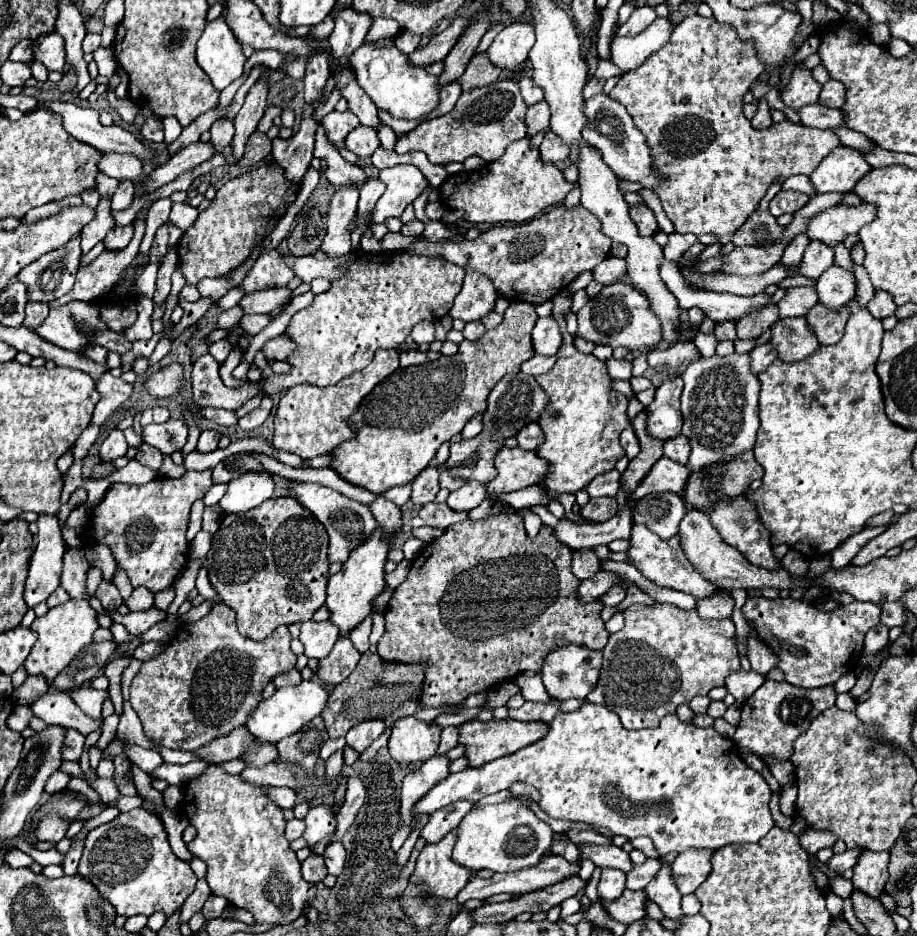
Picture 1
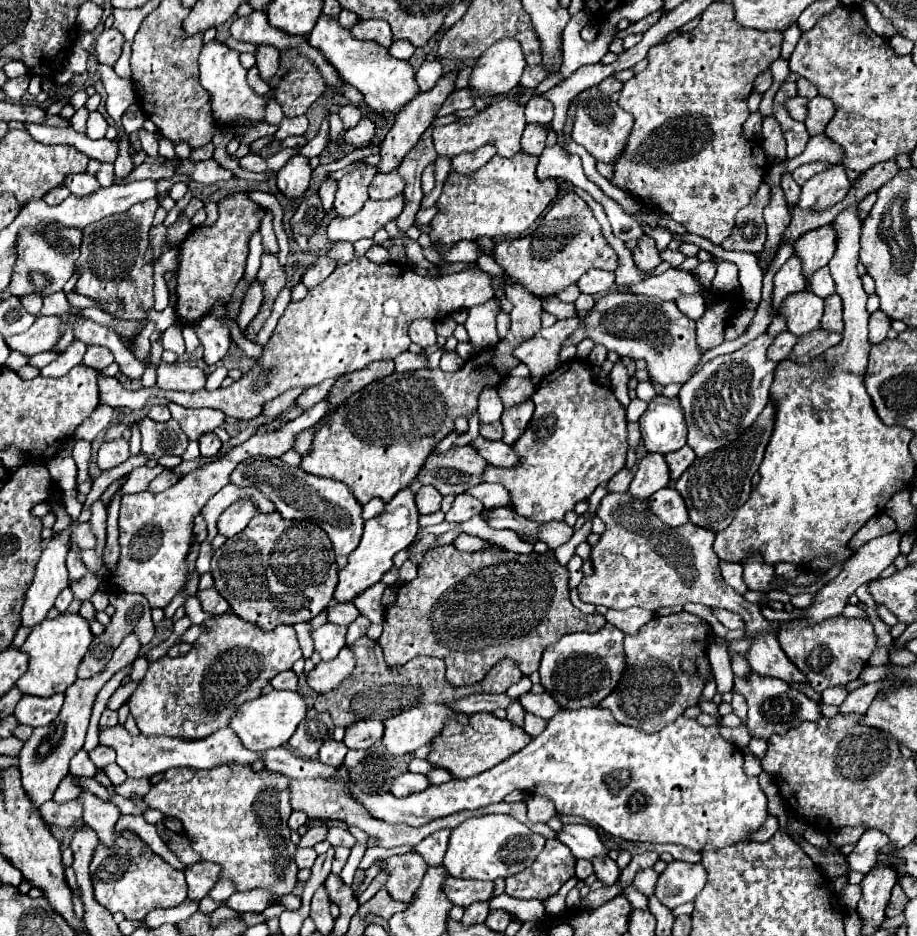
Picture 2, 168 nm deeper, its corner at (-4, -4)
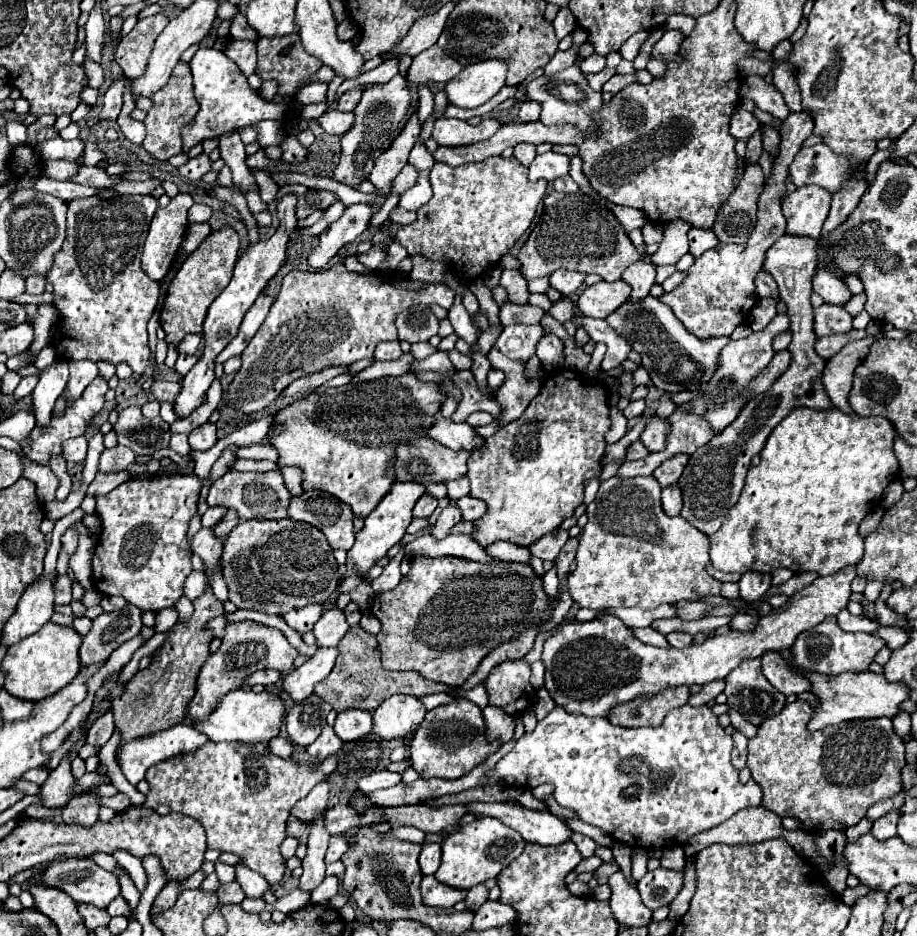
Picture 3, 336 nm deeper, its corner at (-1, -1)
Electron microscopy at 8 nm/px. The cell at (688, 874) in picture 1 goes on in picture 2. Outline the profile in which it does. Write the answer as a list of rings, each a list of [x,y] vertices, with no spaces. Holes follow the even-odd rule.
[[[672,861],[656,883],[656,897],[662,905],[674,909],[680,903],[694,901],[706,885],[706,873],[700,863]]]

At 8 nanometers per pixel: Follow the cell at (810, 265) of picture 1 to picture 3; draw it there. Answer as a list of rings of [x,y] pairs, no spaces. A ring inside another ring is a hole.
[[[819,270],[813,278],[813,290],[827,302],[827,304],[835,304],[835,306],[843,306],[849,298],[851,292],[847,290],[845,282],[839,282],[833,274]]]

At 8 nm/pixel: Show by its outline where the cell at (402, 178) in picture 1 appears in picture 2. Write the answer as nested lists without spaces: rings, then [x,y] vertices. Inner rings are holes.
[[[398,193],[388,201],[368,199],[364,207],[352,217],[346,217],[346,219],[334,217],[328,225],[328,239],[330,241],[342,239],[342,241],[356,243],[358,239],[374,237],[376,231],[380,231],[388,221],[396,219],[402,213],[404,205],[406,205],[404,193]]]

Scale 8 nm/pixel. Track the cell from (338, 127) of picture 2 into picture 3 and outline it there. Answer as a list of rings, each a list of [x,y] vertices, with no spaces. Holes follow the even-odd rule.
[[[391,56],[388,60],[379,65],[379,67],[362,74],[357,78],[344,80],[336,92],[336,99],[339,99],[346,90],[350,90],[359,85],[368,86],[389,82],[393,76],[399,73],[399,59],[400,58]]]

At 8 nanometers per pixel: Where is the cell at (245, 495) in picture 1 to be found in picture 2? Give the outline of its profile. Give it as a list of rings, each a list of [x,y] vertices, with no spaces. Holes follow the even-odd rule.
[[[244,497],[244,501],[236,501],[236,505],[230,505],[220,515],[218,531],[224,537],[232,537],[232,535],[240,533],[254,515],[256,515],[256,505],[252,505],[252,501],[248,501],[248,497]]]

